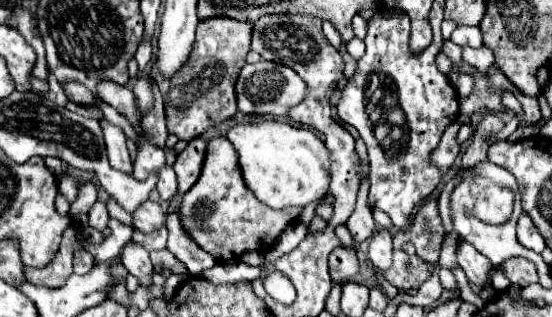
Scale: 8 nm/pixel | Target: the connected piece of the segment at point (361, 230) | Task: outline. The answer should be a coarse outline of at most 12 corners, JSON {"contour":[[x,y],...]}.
{"contour":[[369,178],[362,179],[357,207],[347,221],[353,249],[375,231],[368,205]]}

